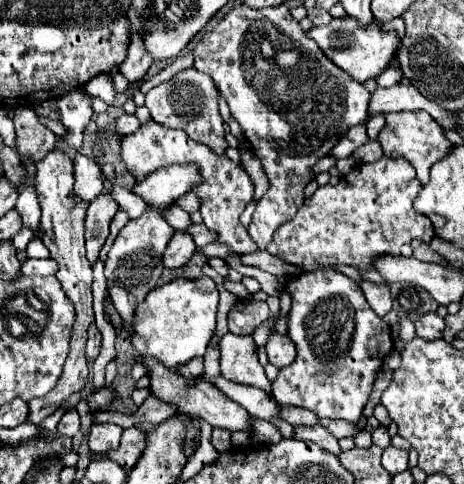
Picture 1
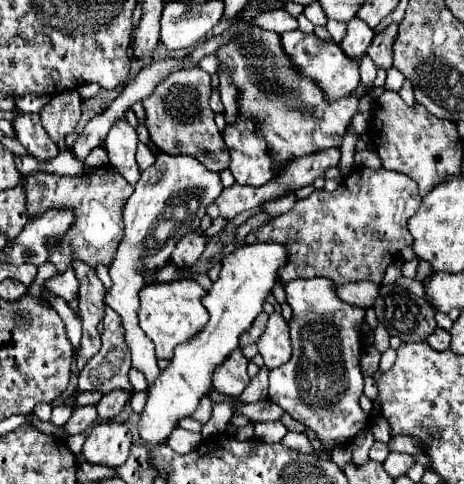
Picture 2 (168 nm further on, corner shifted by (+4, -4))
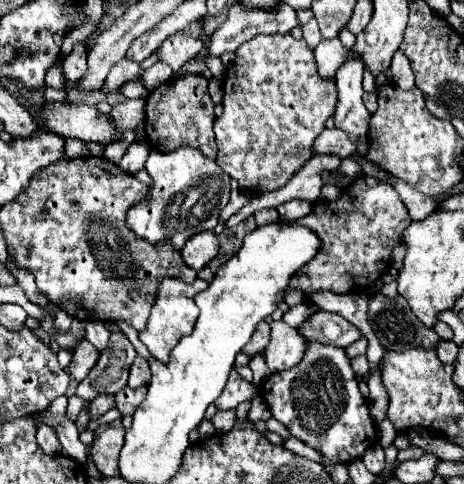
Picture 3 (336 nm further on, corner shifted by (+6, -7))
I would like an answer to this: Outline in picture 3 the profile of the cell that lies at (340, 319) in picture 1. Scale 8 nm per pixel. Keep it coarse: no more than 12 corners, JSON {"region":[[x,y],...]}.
{"region":[[310,342],[262,398],[324,468],[376,442],[344,348]]}

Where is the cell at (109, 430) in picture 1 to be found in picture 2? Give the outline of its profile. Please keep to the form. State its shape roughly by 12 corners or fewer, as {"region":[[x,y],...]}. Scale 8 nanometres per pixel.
{"region":[[124,423],[90,429],[82,455],[88,463],[118,467],[132,435]]}

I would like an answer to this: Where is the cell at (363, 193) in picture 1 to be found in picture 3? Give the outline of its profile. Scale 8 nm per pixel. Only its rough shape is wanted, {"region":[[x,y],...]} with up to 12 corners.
{"region":[[362,174],[294,220],[322,248],[290,286],[346,294],[390,266],[410,214]]}

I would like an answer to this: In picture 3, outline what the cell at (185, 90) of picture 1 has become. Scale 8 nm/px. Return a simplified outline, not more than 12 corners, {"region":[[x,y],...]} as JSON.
{"region":[[188,74],[146,98],[160,152],[194,146],[216,160],[208,80]]}

